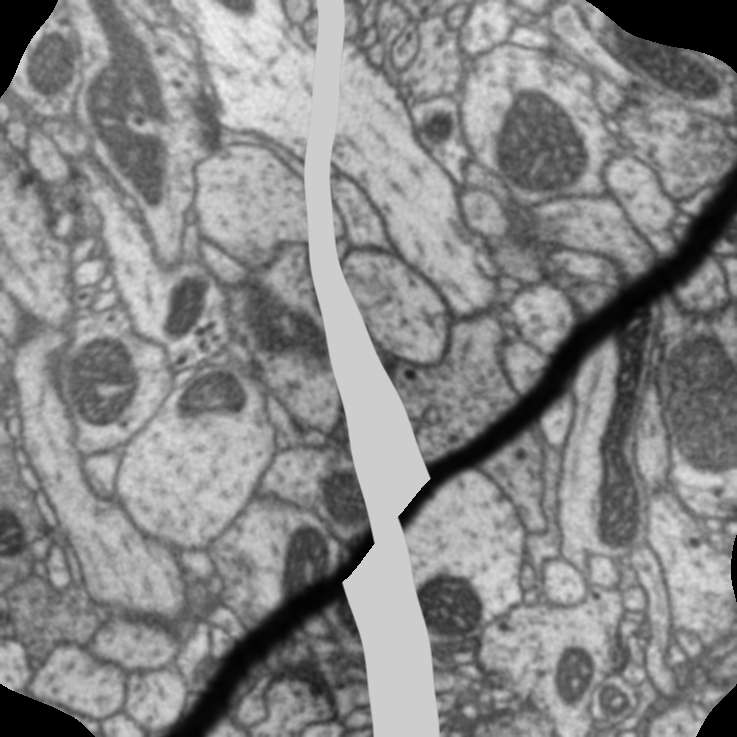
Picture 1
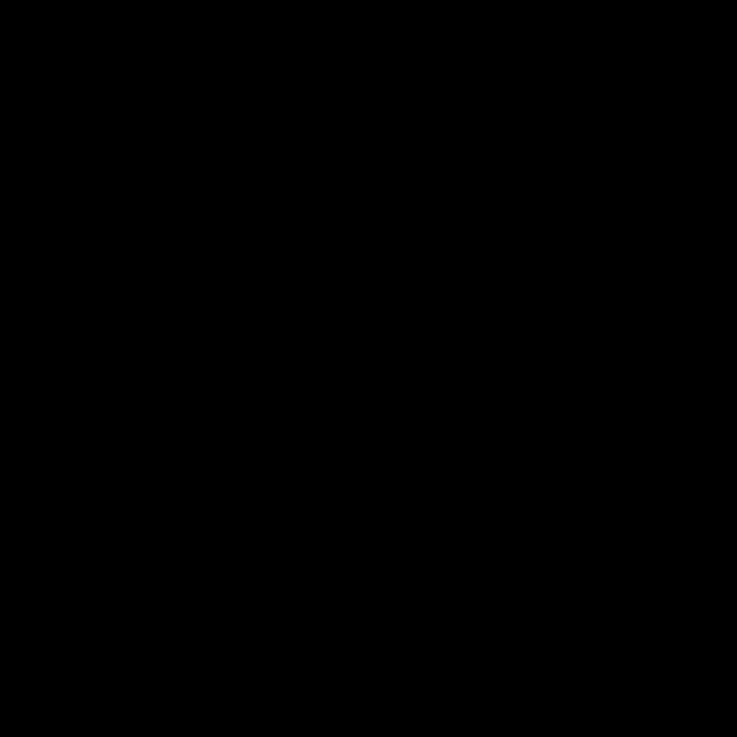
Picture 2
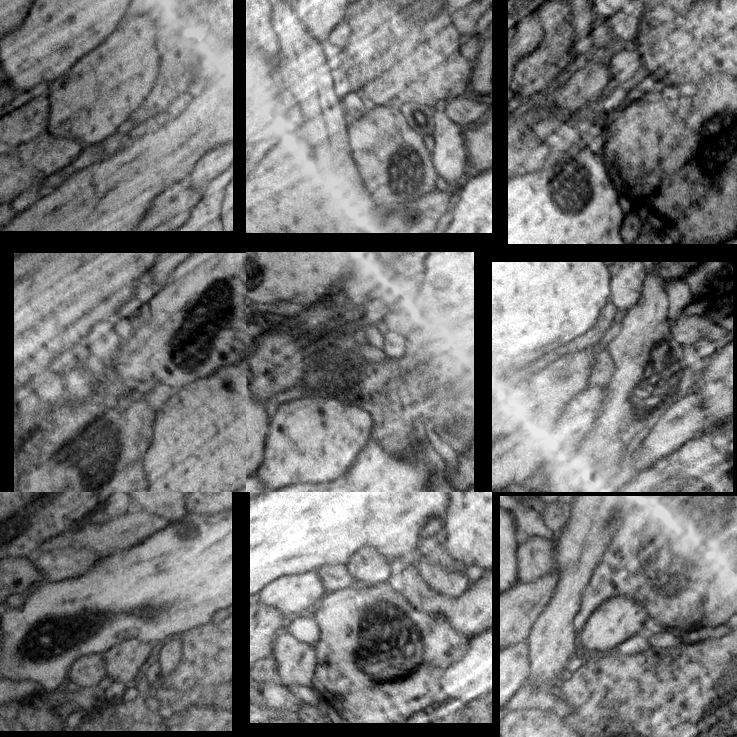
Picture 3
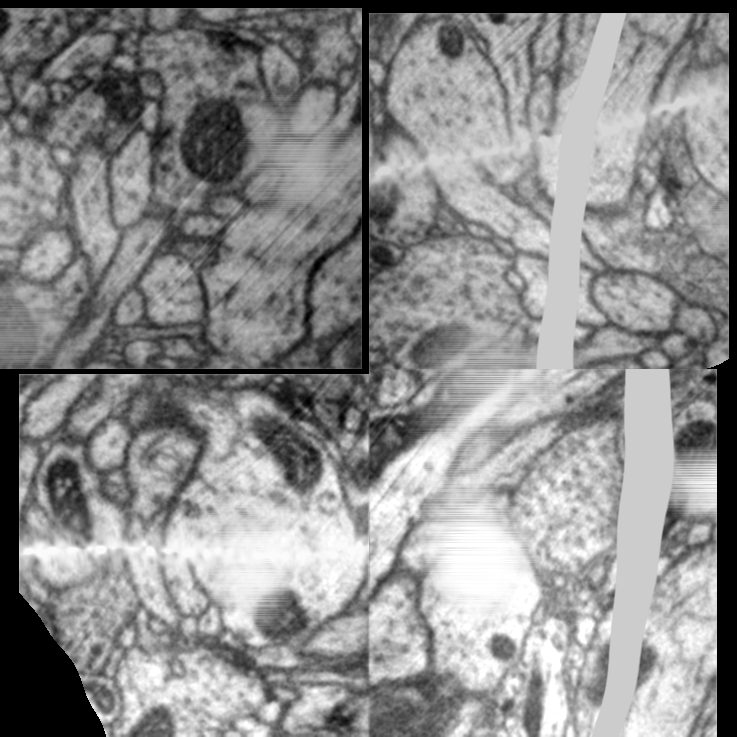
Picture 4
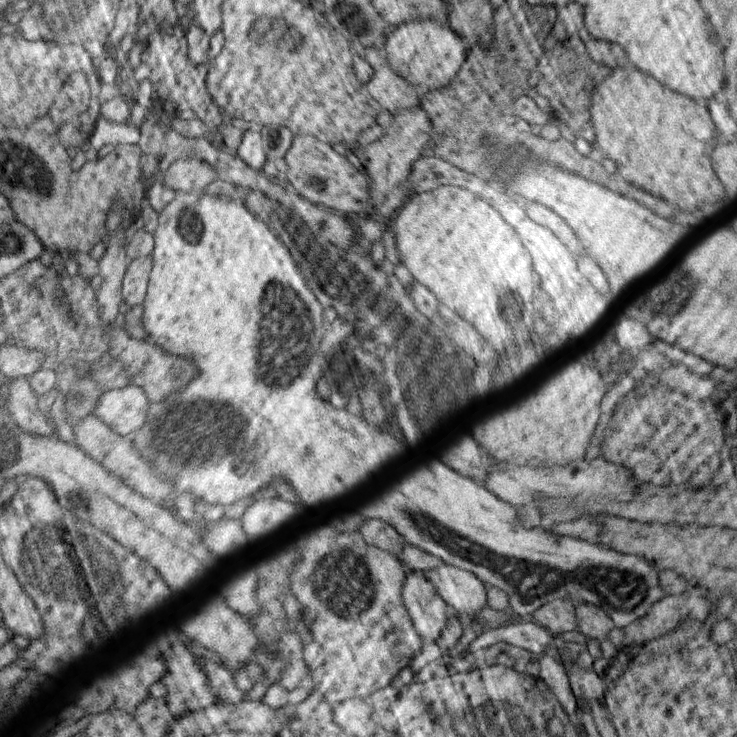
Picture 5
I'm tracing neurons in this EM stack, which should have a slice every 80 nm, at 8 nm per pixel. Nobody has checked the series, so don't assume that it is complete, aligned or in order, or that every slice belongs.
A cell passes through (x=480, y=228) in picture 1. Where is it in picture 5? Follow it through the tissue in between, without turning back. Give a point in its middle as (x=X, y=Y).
(x=377, y=534)

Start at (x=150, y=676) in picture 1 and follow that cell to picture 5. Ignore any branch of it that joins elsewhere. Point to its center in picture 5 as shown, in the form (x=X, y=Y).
(x=389, y=91)

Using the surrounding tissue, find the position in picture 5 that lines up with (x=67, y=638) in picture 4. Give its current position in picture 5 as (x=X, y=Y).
(x=15, y=311)

